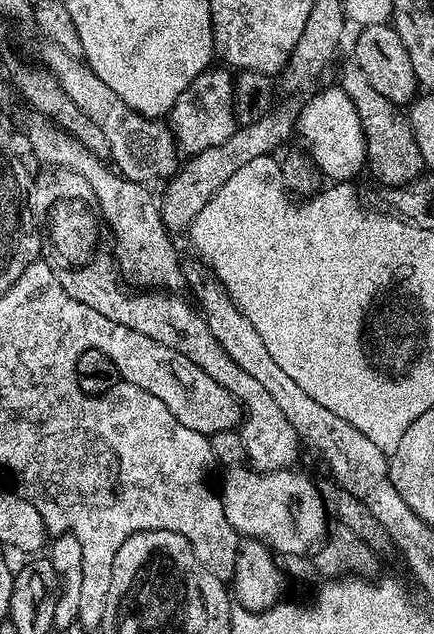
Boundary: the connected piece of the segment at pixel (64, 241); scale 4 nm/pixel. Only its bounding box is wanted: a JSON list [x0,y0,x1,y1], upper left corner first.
[32,168,300,474]

